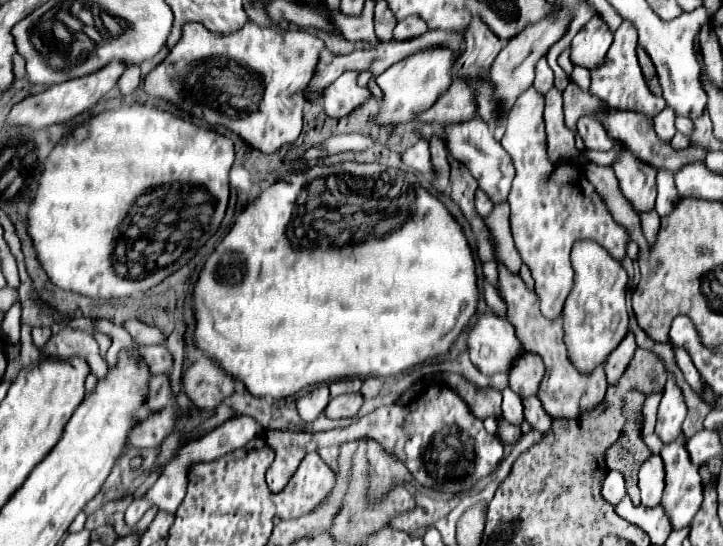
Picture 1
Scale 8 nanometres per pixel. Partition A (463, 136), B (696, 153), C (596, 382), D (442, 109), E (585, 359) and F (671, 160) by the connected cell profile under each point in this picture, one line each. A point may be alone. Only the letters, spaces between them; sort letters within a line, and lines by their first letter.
A
B F
C
D
E

